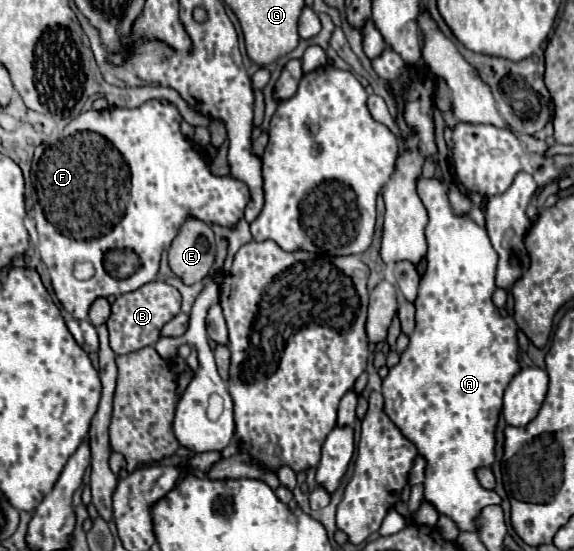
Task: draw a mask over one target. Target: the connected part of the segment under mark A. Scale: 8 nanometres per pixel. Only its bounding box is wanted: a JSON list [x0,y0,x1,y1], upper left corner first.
[382,177,522,533]

